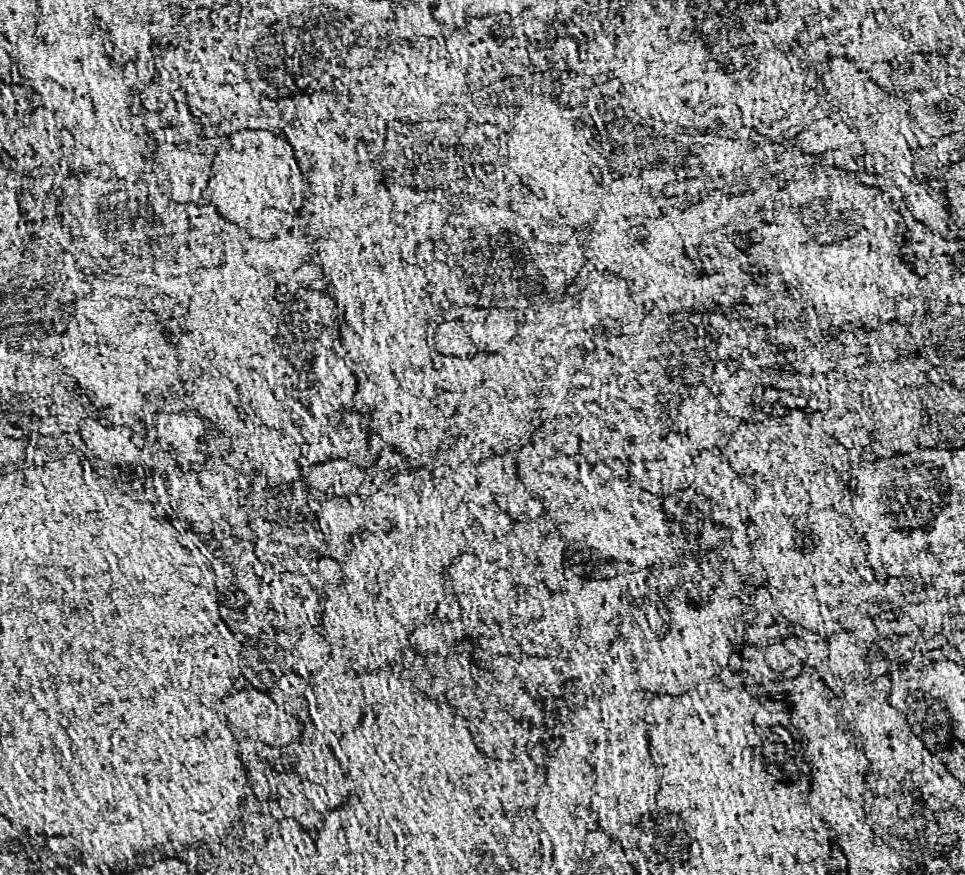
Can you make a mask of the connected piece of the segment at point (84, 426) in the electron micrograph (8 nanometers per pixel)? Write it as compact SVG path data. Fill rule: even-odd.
M86 416L80 420L80 436L86 446L106 462L138 464L142 461L142 451L118 428L104 428L98 420Z

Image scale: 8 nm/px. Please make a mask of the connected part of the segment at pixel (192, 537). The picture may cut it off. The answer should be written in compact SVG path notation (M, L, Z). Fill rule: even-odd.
M183 531L180 533L179 542L190 551L200 550L203 546L202 541L193 532Z

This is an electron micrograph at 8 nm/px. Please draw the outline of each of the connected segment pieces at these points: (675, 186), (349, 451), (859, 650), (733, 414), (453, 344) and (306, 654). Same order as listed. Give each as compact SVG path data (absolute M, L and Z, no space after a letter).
M670 178L670 180L666 182L664 196L668 196L668 198L674 198L674 196L682 196L682 194L684 194L684 184L682 184L680 180L676 180L676 178Z
M352 424L342 430L332 430L326 436L326 444L332 458L346 458L362 468L372 468L372 454L368 450L366 428Z
M860 618L850 632L836 632L826 638L828 642L828 666L834 678L844 684L860 686L868 678L868 646L876 634L876 626L870 618Z
M736 370L722 384L722 390L718 394L720 412L728 414L734 420L740 420L752 410L750 394L752 394L752 378L744 370Z
M460 320L442 322L434 332L434 344L438 352L464 360L472 360L474 354L478 352L478 346L470 340Z
M310 632L294 644L290 670L302 678L310 678L314 672L320 672L328 664L330 652L332 648L326 638L316 632Z

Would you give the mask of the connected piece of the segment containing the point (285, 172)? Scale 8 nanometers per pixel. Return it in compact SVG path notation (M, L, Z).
M248 128L222 140L212 158L212 176L208 184L214 208L254 238L288 234L298 218L302 202L310 198L310 188L298 174L290 146L278 136Z

